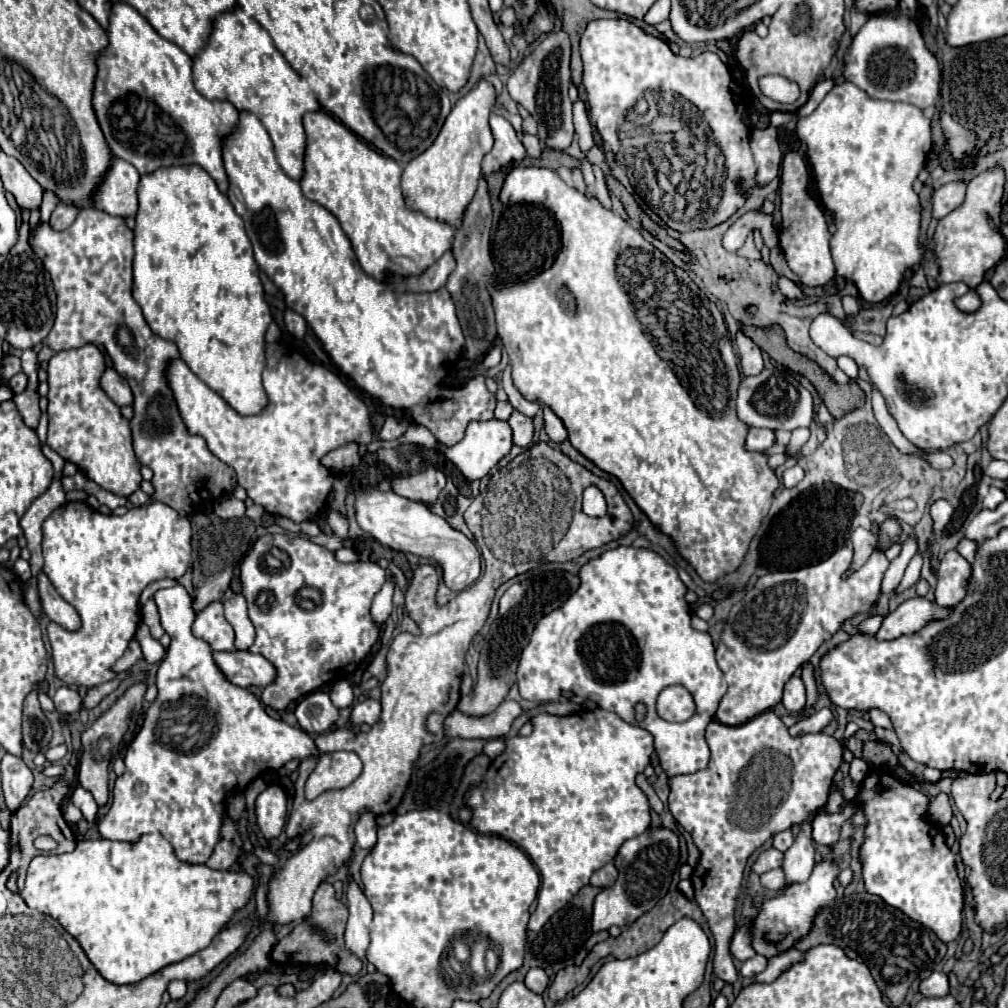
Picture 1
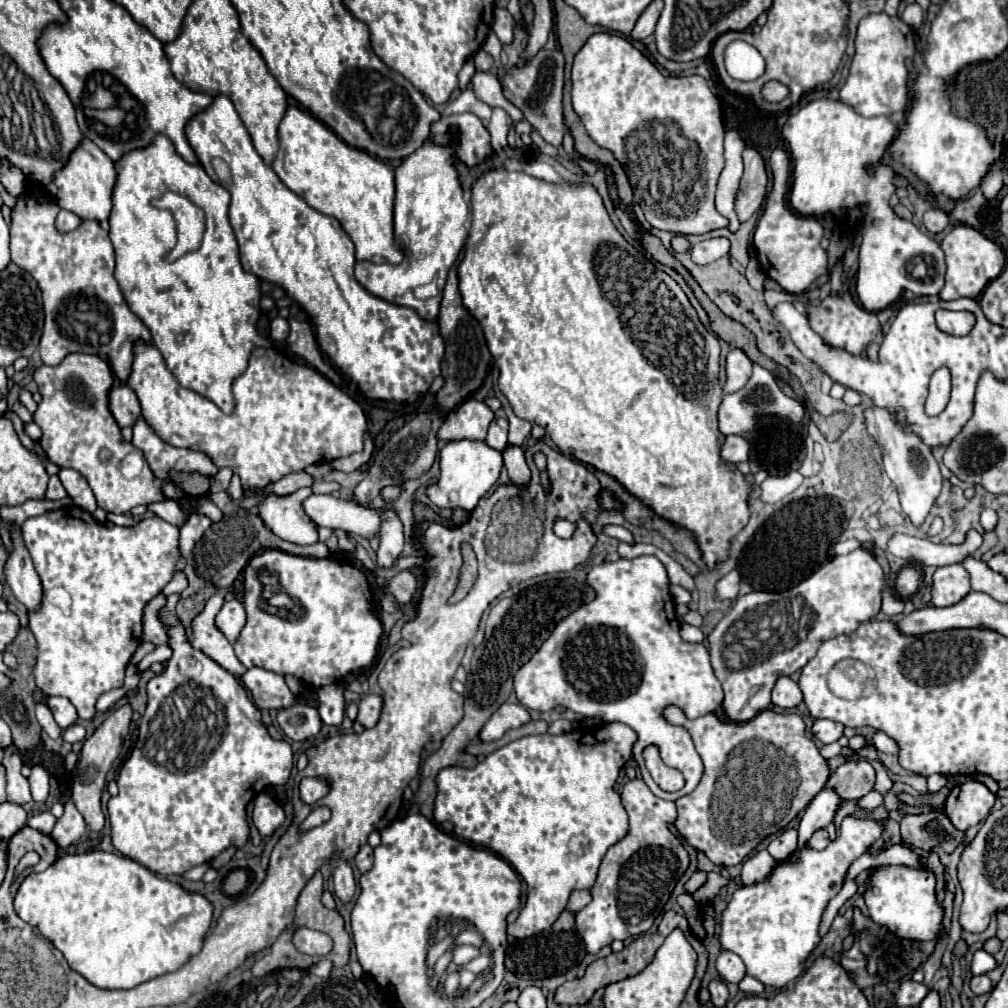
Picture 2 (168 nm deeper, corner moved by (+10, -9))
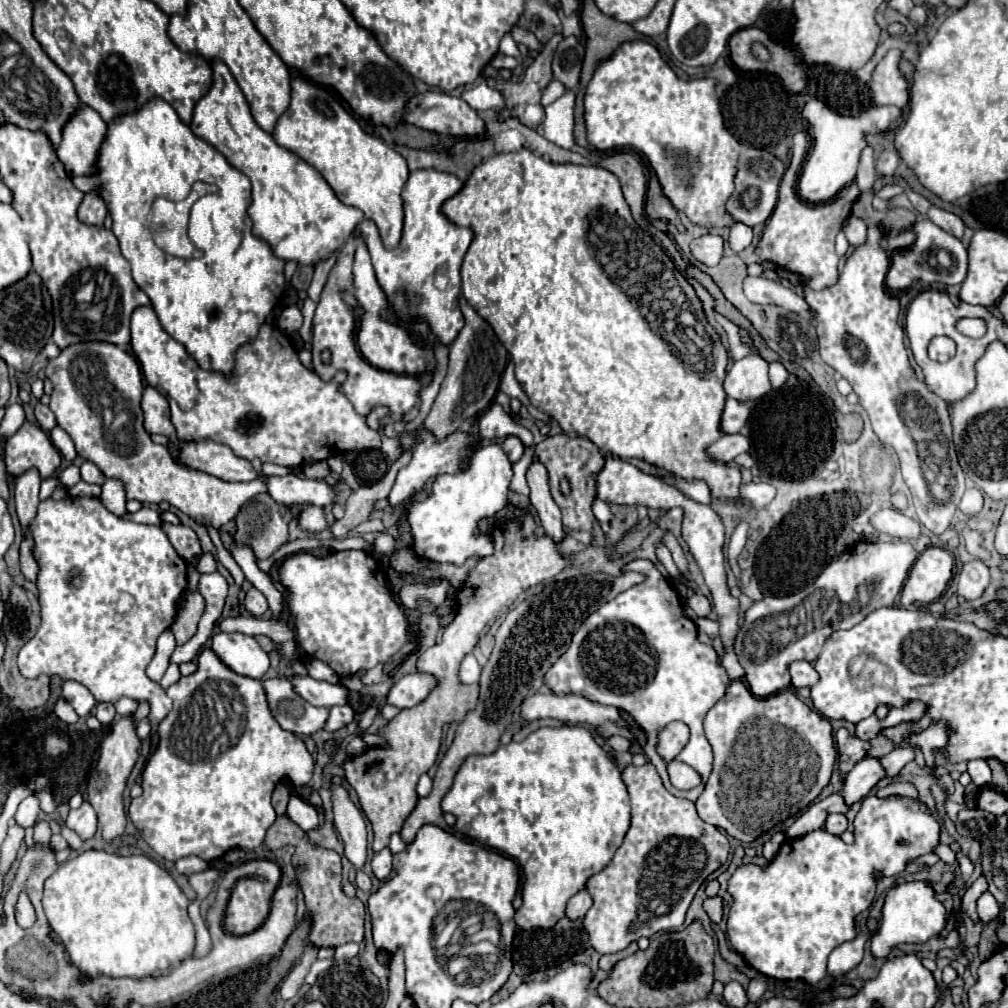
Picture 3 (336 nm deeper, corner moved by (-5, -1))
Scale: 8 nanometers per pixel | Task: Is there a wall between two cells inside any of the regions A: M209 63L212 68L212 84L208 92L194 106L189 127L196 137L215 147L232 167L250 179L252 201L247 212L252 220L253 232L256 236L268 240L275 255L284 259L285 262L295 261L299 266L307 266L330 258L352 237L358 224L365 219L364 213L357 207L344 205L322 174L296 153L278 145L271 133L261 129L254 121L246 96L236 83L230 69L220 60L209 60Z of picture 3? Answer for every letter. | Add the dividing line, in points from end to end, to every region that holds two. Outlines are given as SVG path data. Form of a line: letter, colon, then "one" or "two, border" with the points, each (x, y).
A: one

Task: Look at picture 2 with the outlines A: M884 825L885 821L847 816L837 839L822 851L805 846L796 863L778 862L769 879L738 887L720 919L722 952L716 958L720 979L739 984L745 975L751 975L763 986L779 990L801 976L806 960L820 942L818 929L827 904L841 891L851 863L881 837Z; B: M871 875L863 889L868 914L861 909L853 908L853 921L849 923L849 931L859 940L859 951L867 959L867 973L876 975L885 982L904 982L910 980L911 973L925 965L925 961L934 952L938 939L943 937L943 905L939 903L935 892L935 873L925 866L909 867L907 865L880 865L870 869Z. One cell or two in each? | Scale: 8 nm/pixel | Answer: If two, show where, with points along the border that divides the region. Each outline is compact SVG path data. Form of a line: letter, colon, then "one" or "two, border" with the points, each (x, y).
A: two, border (722, 950), (734, 952), (742, 961), (746, 974)
B: two, border (867, 914), (876, 922), (883, 924), (903, 938), (935, 941)

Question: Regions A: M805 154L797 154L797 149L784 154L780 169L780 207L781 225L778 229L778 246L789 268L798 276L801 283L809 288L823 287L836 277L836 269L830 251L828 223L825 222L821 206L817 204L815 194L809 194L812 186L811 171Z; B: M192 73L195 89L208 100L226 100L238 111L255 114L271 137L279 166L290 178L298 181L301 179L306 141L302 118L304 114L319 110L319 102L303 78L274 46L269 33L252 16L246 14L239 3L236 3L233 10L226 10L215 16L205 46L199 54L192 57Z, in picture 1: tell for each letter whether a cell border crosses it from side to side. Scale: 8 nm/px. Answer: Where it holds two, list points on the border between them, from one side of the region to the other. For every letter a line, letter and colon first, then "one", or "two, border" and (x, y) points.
A: one
B: one

